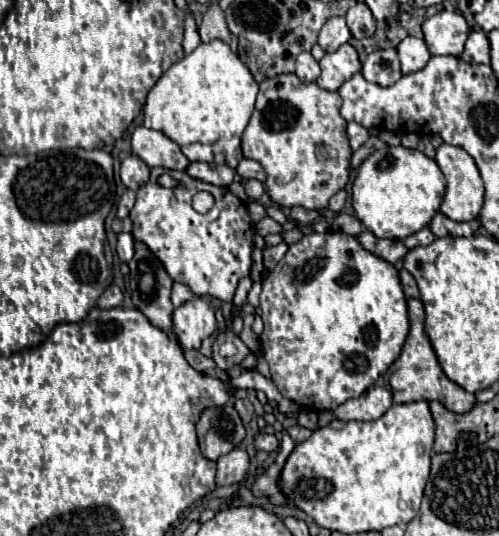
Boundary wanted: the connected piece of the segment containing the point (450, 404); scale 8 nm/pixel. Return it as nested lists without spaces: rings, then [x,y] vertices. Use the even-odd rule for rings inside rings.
[[[407,299],[407,305],[409,305],[409,323],[411,323],[409,337],[407,337],[407,341],[403,345],[401,357],[389,367],[389,385],[395,389],[395,391],[391,391],[393,401],[395,403],[409,403],[409,401],[421,401],[421,399],[425,399],[425,401],[437,399],[453,413],[469,411],[475,405],[475,395],[467,393],[457,383],[449,381],[447,375],[443,373],[443,369],[439,367],[437,355],[433,351],[433,345],[431,345],[431,341],[429,341],[429,337],[427,337],[427,333],[423,329],[425,309],[423,309],[421,299]]]

